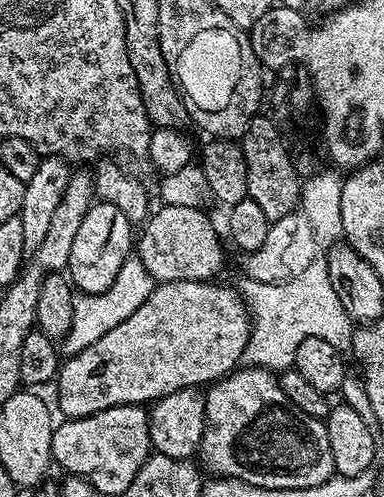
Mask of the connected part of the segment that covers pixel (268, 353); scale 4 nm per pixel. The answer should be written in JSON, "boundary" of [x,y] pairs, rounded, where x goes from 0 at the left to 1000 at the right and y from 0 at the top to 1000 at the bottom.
{"boundary":[[[799,537],[786,551],[732,571],[685,569],[641,563],[633,596],[654,624],[654,668],[638,700],[635,732],[648,738],[688,738],[703,746],[740,746],[763,740],[768,706],[789,682],[828,678],[852,682],[862,698],[872,698],[891,714],[906,712],[919,698],[919,666],[924,648],[893,626],[893,610],[883,610],[883,594],[872,594],[872,577],[862,577],[862,561],[846,565],[852,541],[810,541]]]}

